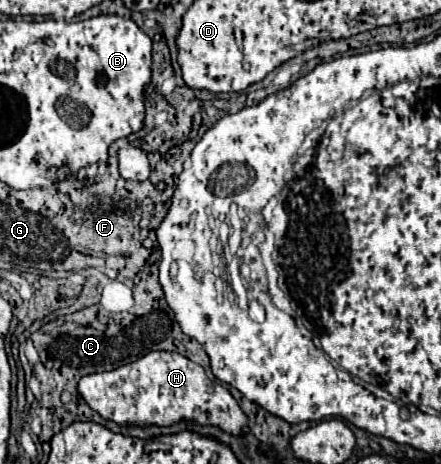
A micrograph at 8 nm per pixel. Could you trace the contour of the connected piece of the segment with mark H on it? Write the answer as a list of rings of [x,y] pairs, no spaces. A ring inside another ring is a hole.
[[[150,352],[130,364],[114,368],[110,372],[82,376],[78,382],[78,394],[94,412],[98,412],[102,418],[112,420],[120,426],[124,426],[124,424],[140,426],[140,428],[144,428],[144,426],[172,426],[180,420],[192,420],[192,422],[196,420],[202,426],[218,426],[226,434],[232,434],[232,436],[240,436],[248,428],[248,418],[240,410],[240,406],[236,404],[232,394],[220,382],[210,380],[200,364],[196,364],[176,352]]]

